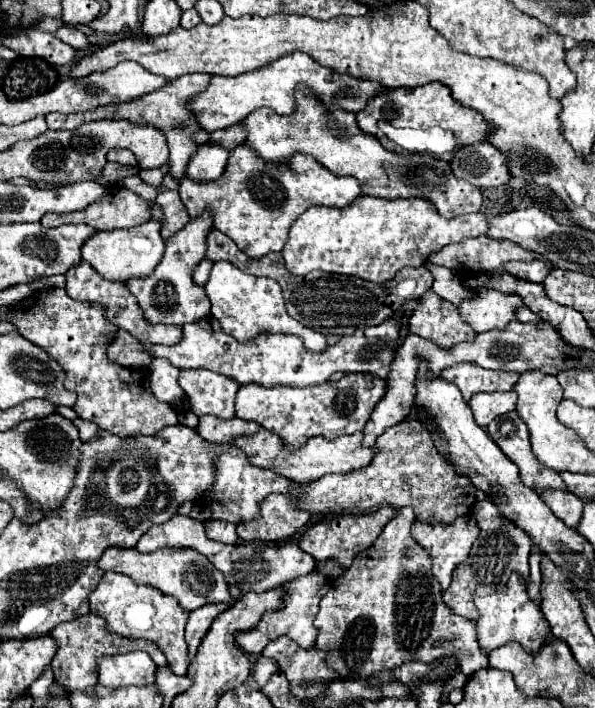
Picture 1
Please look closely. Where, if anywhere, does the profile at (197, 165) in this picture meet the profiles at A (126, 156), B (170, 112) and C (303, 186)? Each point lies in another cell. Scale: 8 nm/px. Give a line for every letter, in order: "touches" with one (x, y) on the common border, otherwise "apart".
A: apart
B: touches (190, 159)
C: touches (210, 180)

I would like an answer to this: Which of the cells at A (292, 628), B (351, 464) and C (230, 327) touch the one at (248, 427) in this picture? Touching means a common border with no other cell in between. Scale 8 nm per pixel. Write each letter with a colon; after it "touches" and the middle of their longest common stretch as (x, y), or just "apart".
A: apart
B: touches (247, 435)
C: apart

